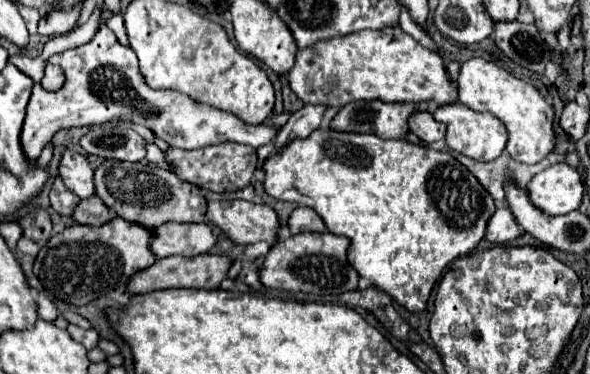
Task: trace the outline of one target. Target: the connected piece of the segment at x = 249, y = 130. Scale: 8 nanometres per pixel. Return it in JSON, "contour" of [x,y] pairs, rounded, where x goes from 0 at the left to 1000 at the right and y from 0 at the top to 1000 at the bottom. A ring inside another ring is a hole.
{"contour":[[[168,72],[164,94],[151,115],[97,142],[80,160],[80,171],[100,174],[103,184],[110,184],[114,217],[93,249],[76,249],[66,227],[56,233],[46,281],[46,313],[32,366],[36,398],[46,425],[63,425],[73,393],[100,345],[168,334],[181,324],[242,329],[266,366],[307,398],[337,398],[381,377],[398,377],[436,398],[469,361],[463,340],[419,334],[398,307],[361,291],[317,254],[256,238],[236,190],[229,136],[205,120],[185,72]]]}

